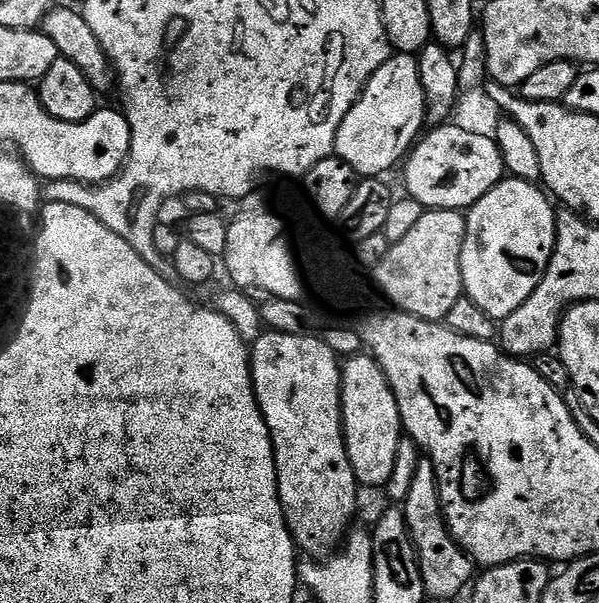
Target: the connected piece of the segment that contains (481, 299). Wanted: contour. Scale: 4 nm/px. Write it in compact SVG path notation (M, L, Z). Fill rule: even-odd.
M512 176L502 178L498 186L491 188L491 192L487 192L487 196L480 198L467 211L465 239L463 240L463 252L461 253L461 275L463 276L463 284L465 285L463 291L464 297L470 298L475 304L479 304L479 308L483 308L483 312L487 312L487 316L491 316L495 320L504 320L507 316L511 316L511 312L515 312L515 308L519 308L519 304L523 304L523 300L527 300L527 296L531 296L531 292L535 292L539 280L547 272L547 264L551 260L556 243L557 210L551 201L550 195L540 185L524 182L522 178L514 178Z

